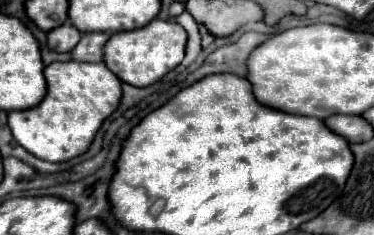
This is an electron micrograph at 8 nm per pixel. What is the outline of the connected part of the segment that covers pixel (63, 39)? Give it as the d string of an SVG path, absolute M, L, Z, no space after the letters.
M63 23L61 27L55 27L47 35L47 45L53 51L71 51L81 39L81 31L73 23Z

